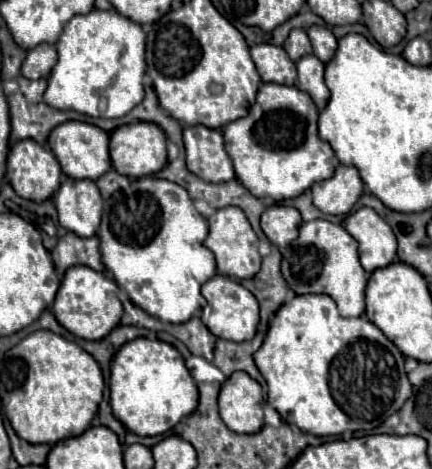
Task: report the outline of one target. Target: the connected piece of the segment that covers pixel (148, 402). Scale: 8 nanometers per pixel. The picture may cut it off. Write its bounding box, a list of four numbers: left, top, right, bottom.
[109,339,197,437]

